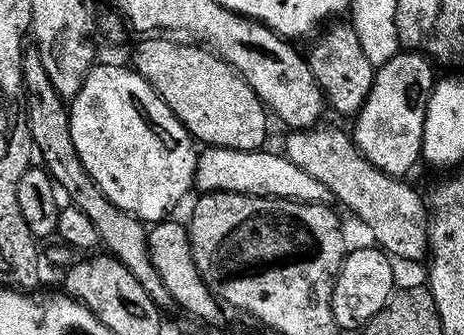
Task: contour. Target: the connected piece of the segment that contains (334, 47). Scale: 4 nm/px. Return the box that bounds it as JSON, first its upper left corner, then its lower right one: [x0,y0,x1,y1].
[307,24,376,116]

